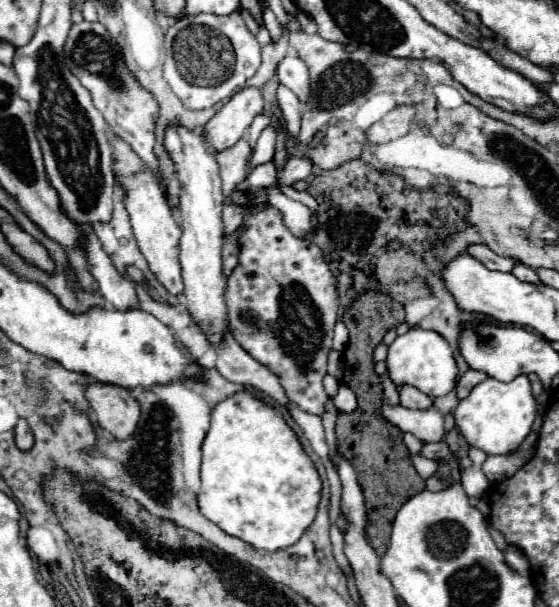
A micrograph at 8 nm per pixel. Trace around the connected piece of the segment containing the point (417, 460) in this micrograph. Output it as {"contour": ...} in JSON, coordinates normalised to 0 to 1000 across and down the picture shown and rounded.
{"contour":[[[741,750],[741,753],[737,753],[737,763],[741,763],[741,769],[744,769],[744,776],[748,776],[748,783],[751,783],[755,789],[766,789],[766,776],[784,769],[780,759],[762,756],[762,753],[751,753],[751,750]]]}

